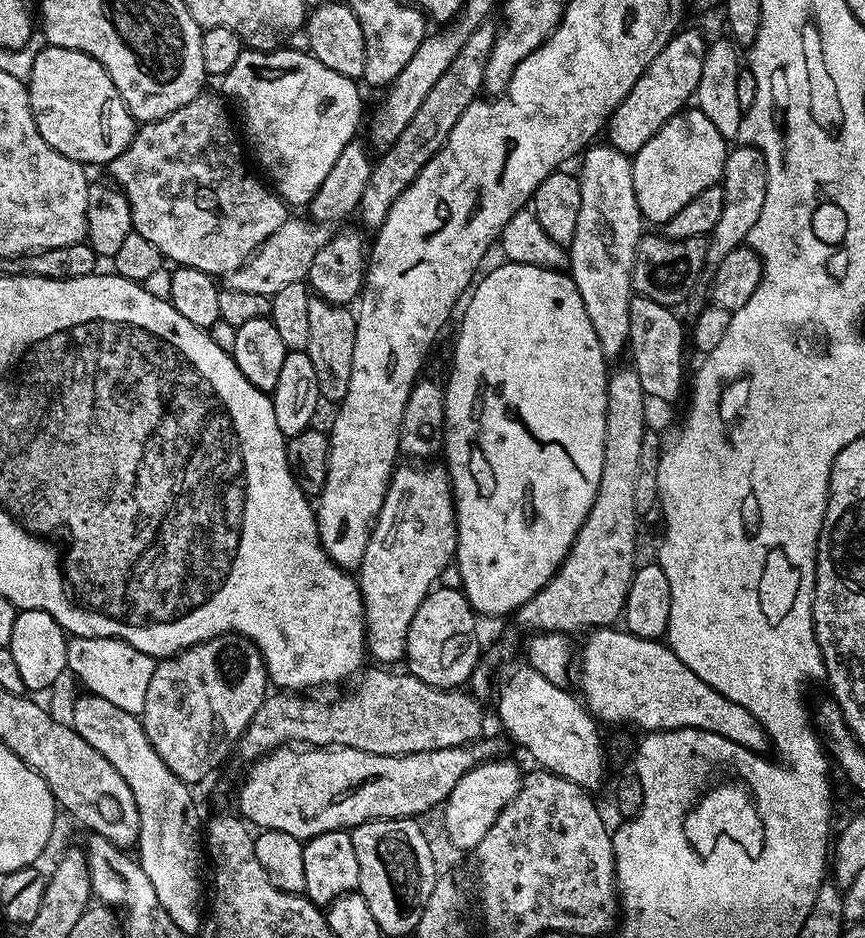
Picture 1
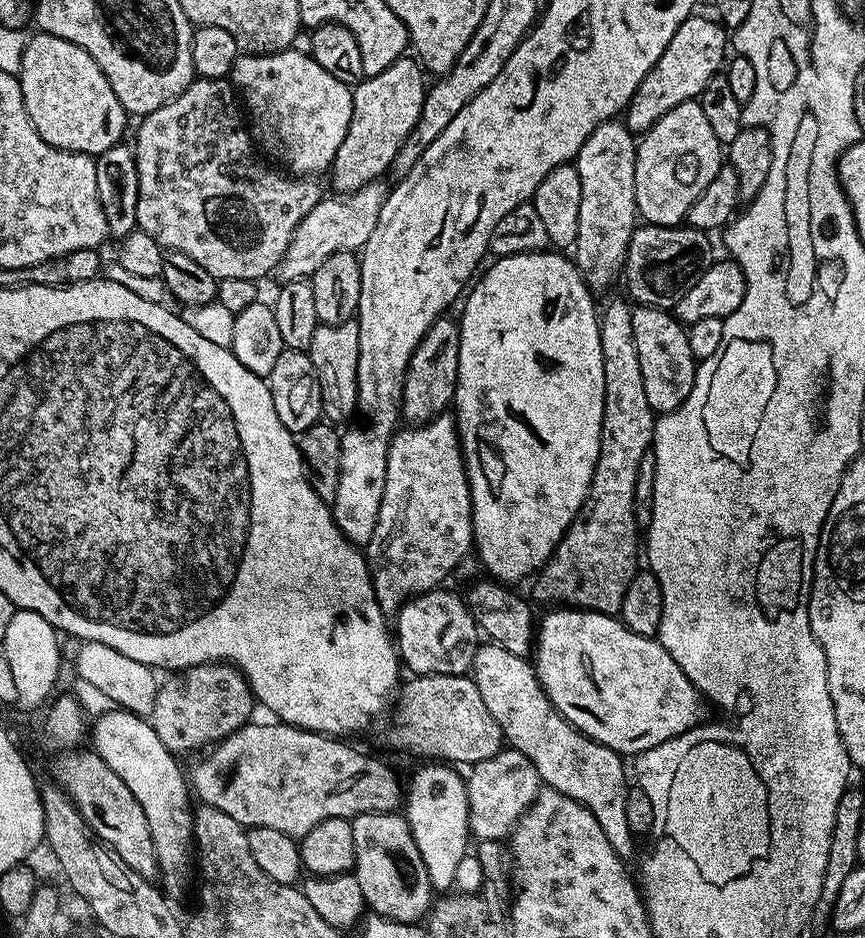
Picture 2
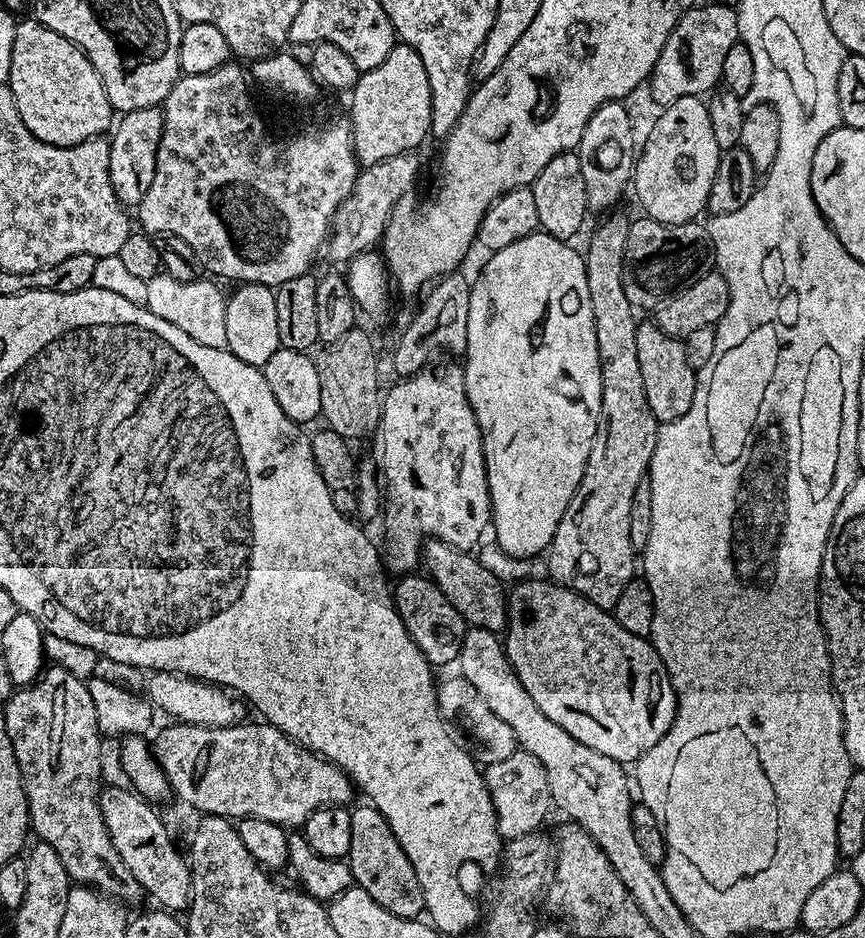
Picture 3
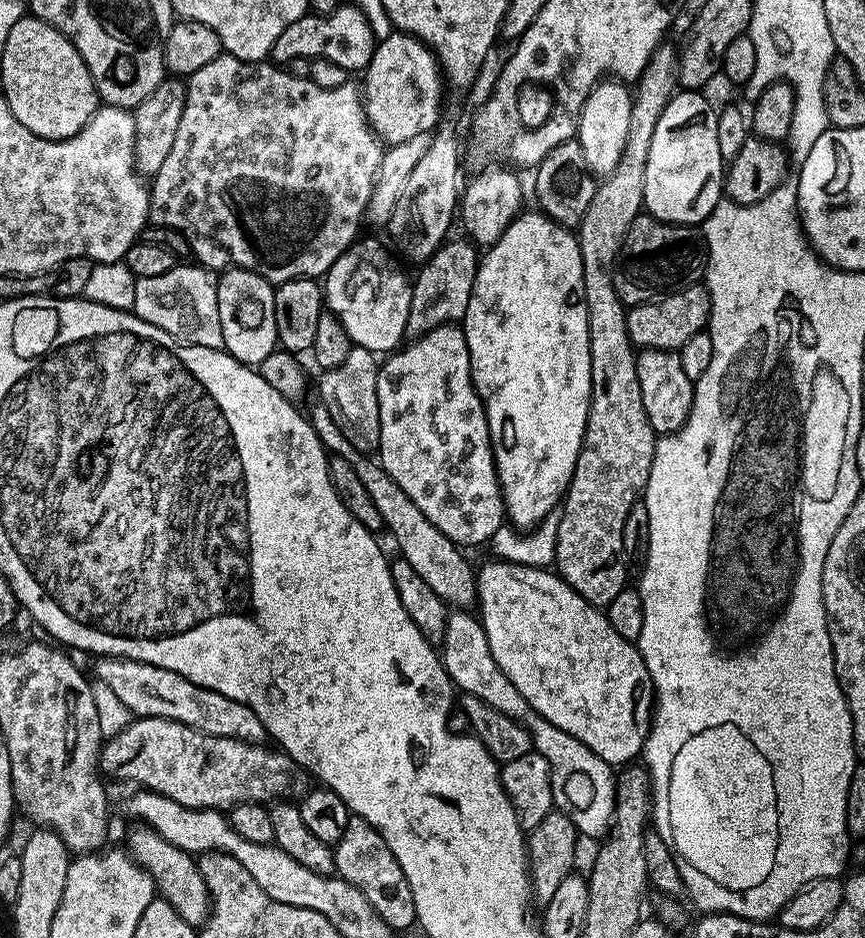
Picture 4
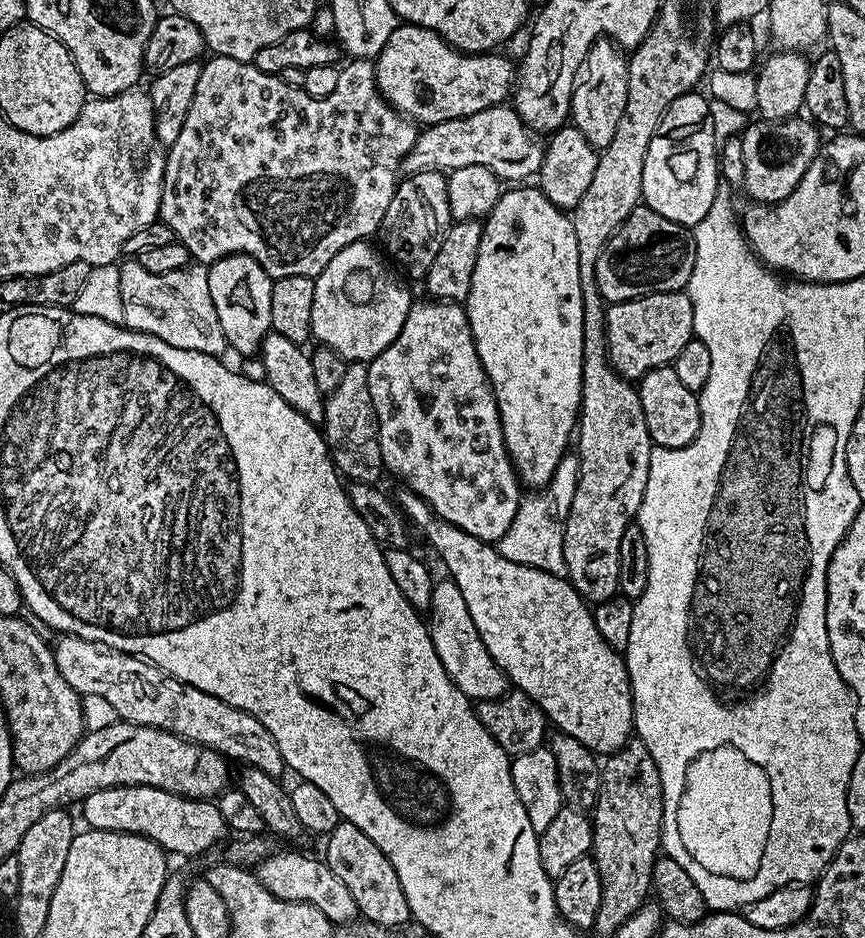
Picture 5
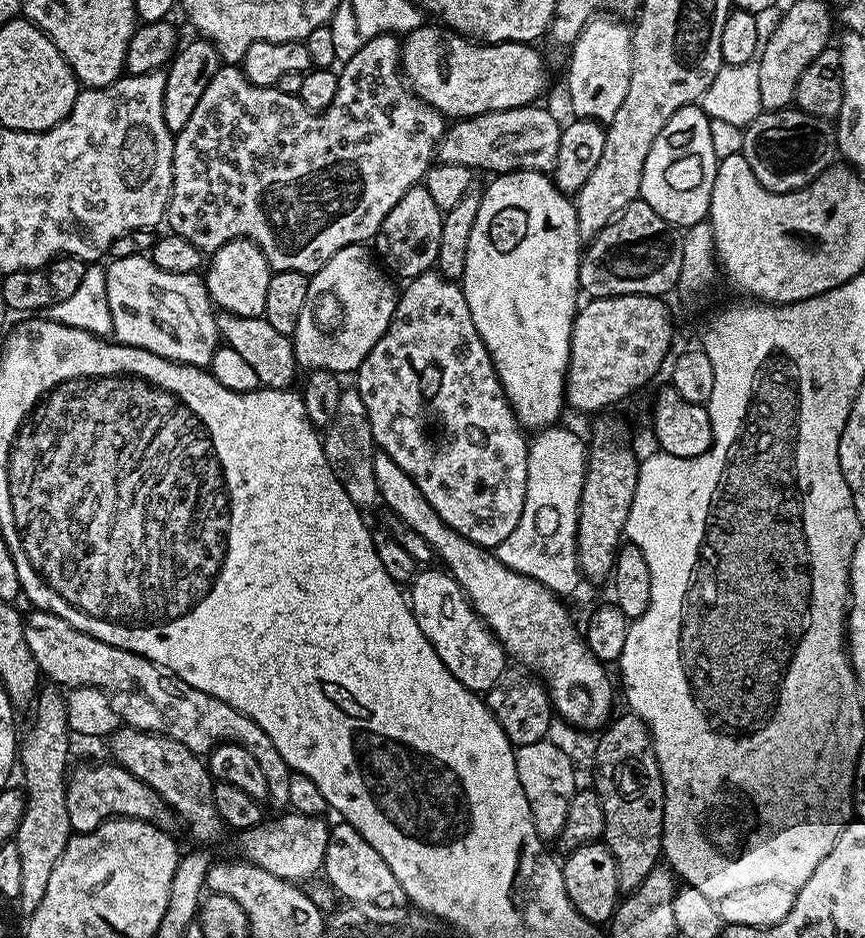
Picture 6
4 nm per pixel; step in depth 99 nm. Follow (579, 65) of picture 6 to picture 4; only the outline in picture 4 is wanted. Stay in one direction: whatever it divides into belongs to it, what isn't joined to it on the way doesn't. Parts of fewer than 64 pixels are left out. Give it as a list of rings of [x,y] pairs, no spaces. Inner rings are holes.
[[[605,78],[592,87],[582,106],[575,139],[581,144],[582,158],[593,177],[606,177],[612,173],[614,166],[618,166],[618,158],[626,148],[626,134],[630,134],[632,97],[633,93],[625,81]]]

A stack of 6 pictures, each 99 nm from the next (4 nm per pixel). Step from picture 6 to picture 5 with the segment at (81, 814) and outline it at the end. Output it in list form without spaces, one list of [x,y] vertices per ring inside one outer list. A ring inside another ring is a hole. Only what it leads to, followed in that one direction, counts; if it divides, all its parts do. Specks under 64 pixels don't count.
[[[114,786],[94,790],[94,794],[84,797],[83,808],[88,828],[145,836],[173,857],[200,856],[216,843],[219,845],[226,836],[224,819],[212,800],[195,800],[154,786]]]

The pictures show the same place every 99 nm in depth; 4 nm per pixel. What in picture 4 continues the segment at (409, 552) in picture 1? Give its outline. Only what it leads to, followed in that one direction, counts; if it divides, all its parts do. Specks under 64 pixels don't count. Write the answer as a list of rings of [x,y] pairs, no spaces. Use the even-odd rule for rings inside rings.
[[[455,323],[438,326],[426,334],[409,339],[403,347],[391,353],[385,360],[388,361],[383,361],[380,364],[380,373],[378,374],[379,464],[384,467],[386,474],[390,474],[390,478],[394,478],[394,482],[398,482],[398,486],[402,486],[402,490],[410,498],[410,502],[414,502],[414,506],[418,506],[418,510],[422,510],[422,514],[426,514],[426,518],[430,518],[430,522],[434,522],[434,526],[438,526],[438,530],[442,530],[442,534],[446,534],[446,538],[453,540],[457,546],[465,546],[464,544],[487,545],[496,531],[505,523],[506,513],[504,511],[504,495],[500,492],[500,479],[496,473],[496,459],[492,453],[486,410],[472,381],[470,350],[464,337],[463,327],[457,326]]]

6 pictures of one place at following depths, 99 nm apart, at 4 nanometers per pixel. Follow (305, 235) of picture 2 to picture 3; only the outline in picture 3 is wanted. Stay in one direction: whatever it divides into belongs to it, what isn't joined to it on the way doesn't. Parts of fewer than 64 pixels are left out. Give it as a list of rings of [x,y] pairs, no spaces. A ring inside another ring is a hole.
[[[416,152],[394,154],[394,158],[367,165],[357,175],[355,190],[348,195],[346,202],[342,202],[342,206],[338,206],[334,214],[326,252],[336,260],[347,262],[358,254],[373,251],[383,241],[394,206],[403,196],[413,191],[412,183],[420,172],[418,157]]]

